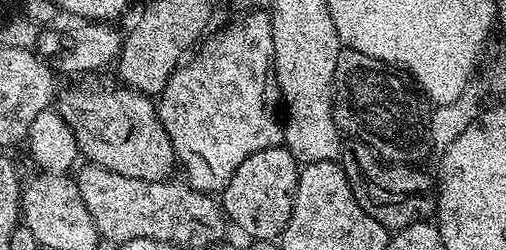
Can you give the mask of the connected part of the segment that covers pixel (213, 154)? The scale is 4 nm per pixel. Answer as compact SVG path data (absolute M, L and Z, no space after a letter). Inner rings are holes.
M240 16L234 20L234 28L228 25L222 28L222 36L213 33L208 36L209 38L205 37L204 47L202 42L199 49L187 61L176 67L168 77L163 92L158 95L160 120L169 134L175 161L180 166L184 165L183 177L195 190L223 191L230 176L234 176L238 164L254 156L254 152L264 150L260 146L260 130L264 126L262 122L266 118L273 118L274 116L268 114L277 114L282 106L282 104L272 104L272 100L282 100L280 87L276 85L274 54L266 54L266 46L262 48L262 42L248 38L244 34L244 24L246 24L246 16Z

